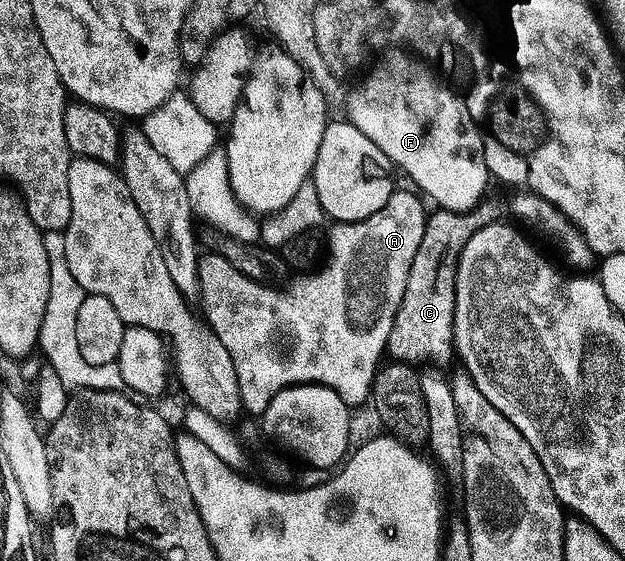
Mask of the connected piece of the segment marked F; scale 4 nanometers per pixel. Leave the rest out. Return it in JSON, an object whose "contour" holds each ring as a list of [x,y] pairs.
{"contour":[[[389,52],[370,79],[349,97],[349,122],[374,141],[389,162],[395,168],[400,167],[441,210],[470,212],[483,202],[488,179],[492,177],[484,157],[485,132],[482,133],[465,101],[454,90],[440,85],[425,64],[407,52],[394,52]]]}

